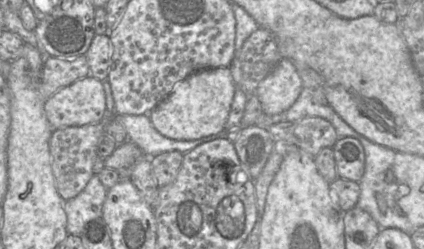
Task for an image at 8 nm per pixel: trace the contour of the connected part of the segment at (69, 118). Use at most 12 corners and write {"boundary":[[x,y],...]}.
{"boundary":[[88,75],[44,105],[53,130],[107,114],[102,81]]}

